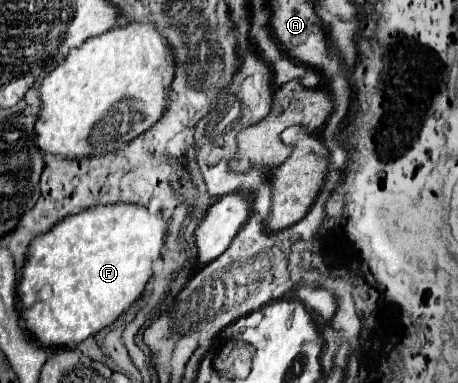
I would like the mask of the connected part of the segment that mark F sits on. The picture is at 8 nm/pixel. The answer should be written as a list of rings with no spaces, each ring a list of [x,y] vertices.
[[[123,202],[121,204],[109,204],[109,206],[95,206],[95,208],[89,208],[85,212],[67,216],[65,220],[61,220],[61,224],[55,224],[55,228],[45,232],[45,236],[39,236],[37,240],[31,242],[29,254],[27,254],[27,262],[25,262],[25,270],[23,270],[23,276],[21,276],[21,284],[17,286],[19,308],[21,308],[21,318],[25,320],[25,328],[29,328],[29,332],[33,332],[33,336],[37,336],[37,340],[41,340],[41,344],[45,344],[47,348],[53,348],[53,346],[73,346],[73,344],[79,344],[79,342],[87,340],[89,336],[95,336],[99,330],[111,326],[145,292],[145,286],[147,286],[147,282],[153,276],[153,262],[161,256],[161,248],[165,244],[167,230],[169,230],[169,220],[163,216],[163,212],[151,214],[145,206],[123,204]]]

